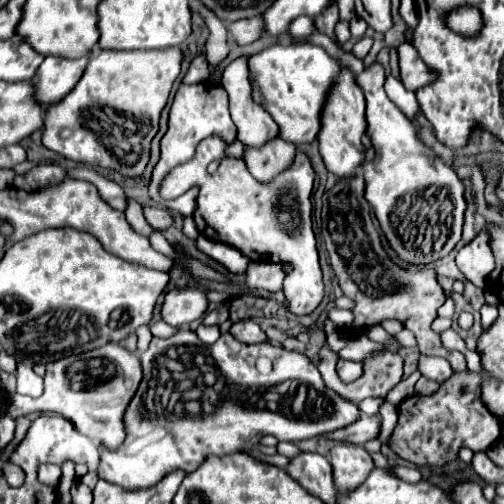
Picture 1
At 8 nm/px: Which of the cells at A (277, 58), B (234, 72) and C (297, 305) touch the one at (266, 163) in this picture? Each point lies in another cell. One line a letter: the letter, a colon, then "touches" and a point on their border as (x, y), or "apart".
A: touches (287, 140)
B: touches (262, 143)
C: touches (272, 177)

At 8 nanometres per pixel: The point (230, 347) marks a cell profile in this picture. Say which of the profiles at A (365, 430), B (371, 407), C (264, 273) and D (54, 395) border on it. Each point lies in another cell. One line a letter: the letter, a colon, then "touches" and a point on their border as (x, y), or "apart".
A: touches (342, 427)
B: touches (358, 408)
C: apart
D: touches (125, 408)

